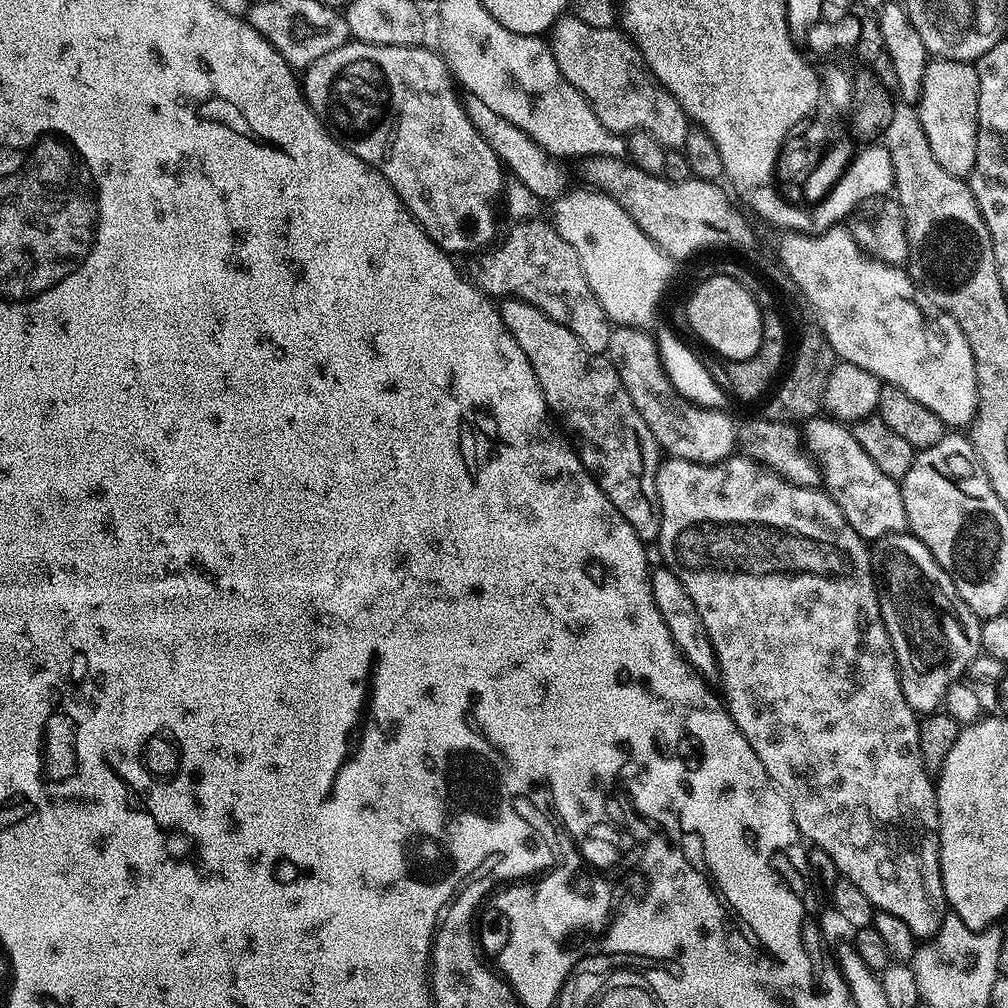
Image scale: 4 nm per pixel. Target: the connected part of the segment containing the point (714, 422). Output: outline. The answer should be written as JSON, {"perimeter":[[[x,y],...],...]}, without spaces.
{"perimeter":[[[613,327],[610,334],[610,346],[606,353],[608,360],[614,366],[622,386],[626,386],[626,394],[630,394],[630,402],[642,414],[642,422],[650,426],[650,434],[660,444],[661,449],[669,457],[678,460],[689,460],[699,464],[717,464],[720,460],[727,460],[738,448],[738,424],[727,416],[728,412],[719,408],[703,408],[687,398],[680,396],[674,384],[667,377],[667,372],[662,364],[656,337],[651,331],[642,328]]]}

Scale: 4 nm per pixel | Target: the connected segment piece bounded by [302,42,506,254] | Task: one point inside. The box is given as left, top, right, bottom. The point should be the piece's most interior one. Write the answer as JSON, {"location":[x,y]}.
{"location":[395,107]}

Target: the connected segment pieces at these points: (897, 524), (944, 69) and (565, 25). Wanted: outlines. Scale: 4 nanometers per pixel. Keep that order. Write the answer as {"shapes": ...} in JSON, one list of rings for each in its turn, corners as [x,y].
{"shapes":[[[[819,414],[803,421],[802,434],[808,450],[820,465],[823,487],[842,510],[846,522],[854,526],[863,540],[875,542],[907,529],[906,506],[902,502],[899,483],[882,474],[878,466],[874,466],[874,461],[868,457],[866,450],[858,446],[851,427]]],[[[929,59],[926,74],[922,78],[918,111],[922,130],[926,130],[926,142],[930,142],[930,154],[934,154],[938,166],[946,174],[967,177],[974,166],[974,154],[978,150],[978,74],[975,63],[966,60]]],[[[565,14],[550,29],[550,47],[554,62],[558,62],[558,70],[562,70],[562,78],[566,78],[570,86],[577,88],[590,101],[602,124],[611,132],[627,134],[634,130],[646,130],[654,134],[654,138],[658,138],[665,149],[683,149],[690,127],[688,115],[682,110],[678,98],[674,98],[674,94],[670,94],[670,90],[666,90],[666,86],[662,86],[658,78],[654,78],[652,71],[646,66],[644,55],[627,32],[616,26],[586,26],[586,22],[582,22],[577,16]]]]}

